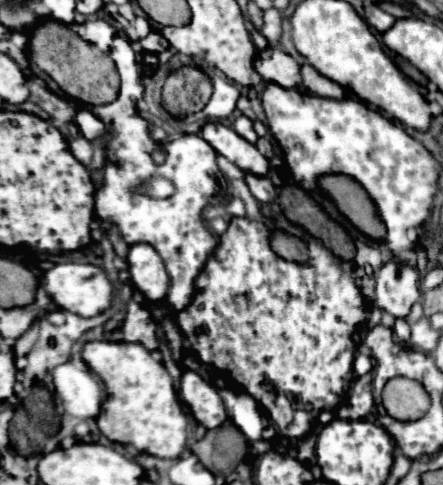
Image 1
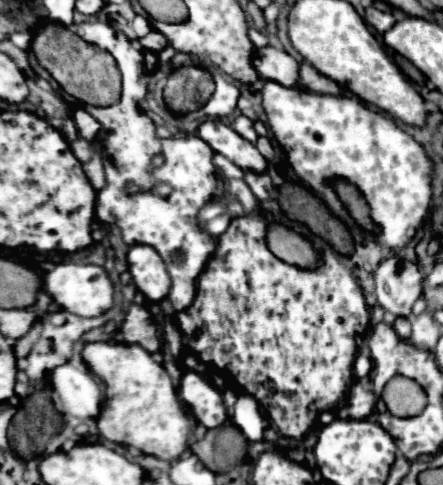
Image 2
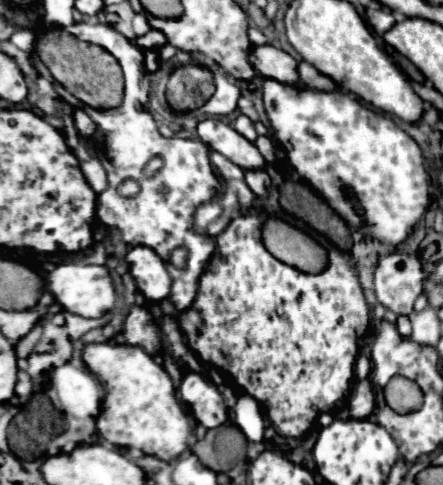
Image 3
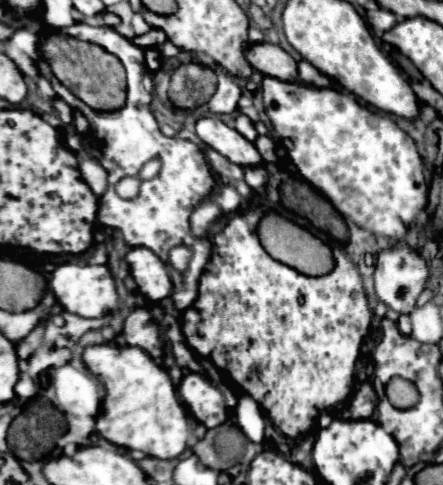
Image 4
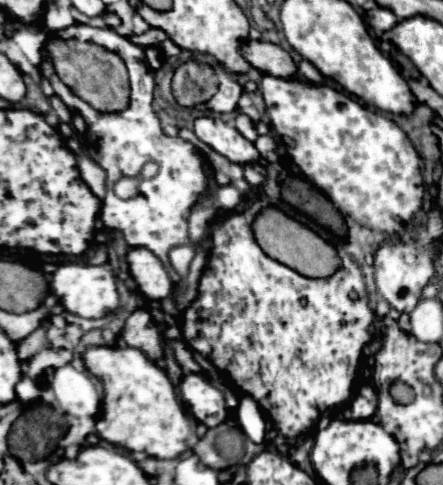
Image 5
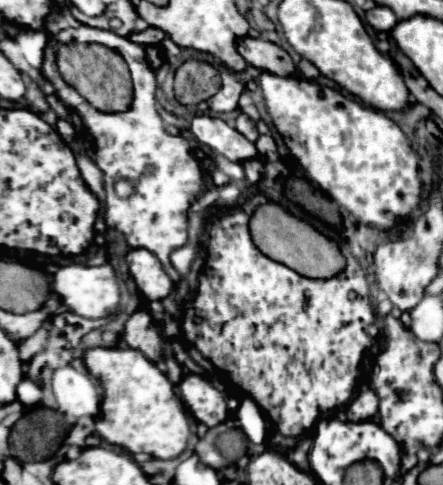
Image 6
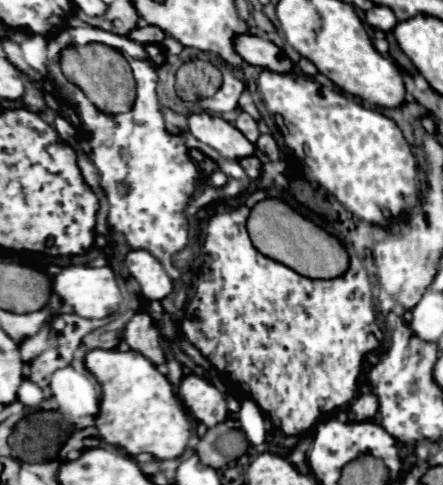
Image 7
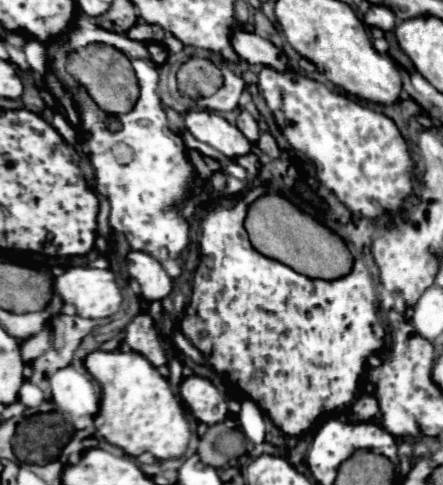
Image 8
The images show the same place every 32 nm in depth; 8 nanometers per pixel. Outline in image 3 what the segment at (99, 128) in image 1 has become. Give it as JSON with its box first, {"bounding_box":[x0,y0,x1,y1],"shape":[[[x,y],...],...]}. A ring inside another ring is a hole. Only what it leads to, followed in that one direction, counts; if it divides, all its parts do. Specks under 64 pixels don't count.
{"bounding_box":[74,114,96,138],"shape":[[[74,114],[74,124],[76,124],[78,134],[84,136],[84,138],[90,138],[94,134],[94,130],[96,130],[94,122],[86,114]]]}

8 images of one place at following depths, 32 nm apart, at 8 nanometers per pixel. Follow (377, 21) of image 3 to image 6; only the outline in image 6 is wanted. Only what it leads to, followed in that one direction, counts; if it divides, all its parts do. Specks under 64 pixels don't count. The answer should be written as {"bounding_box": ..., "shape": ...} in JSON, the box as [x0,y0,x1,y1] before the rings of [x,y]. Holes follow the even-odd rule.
{"bounding_box":[366,6,396,32],"shape":[[[376,6],[372,10],[366,12],[366,22],[376,30],[376,32],[388,32],[396,26],[396,16],[390,8],[384,8],[384,6]]]}

